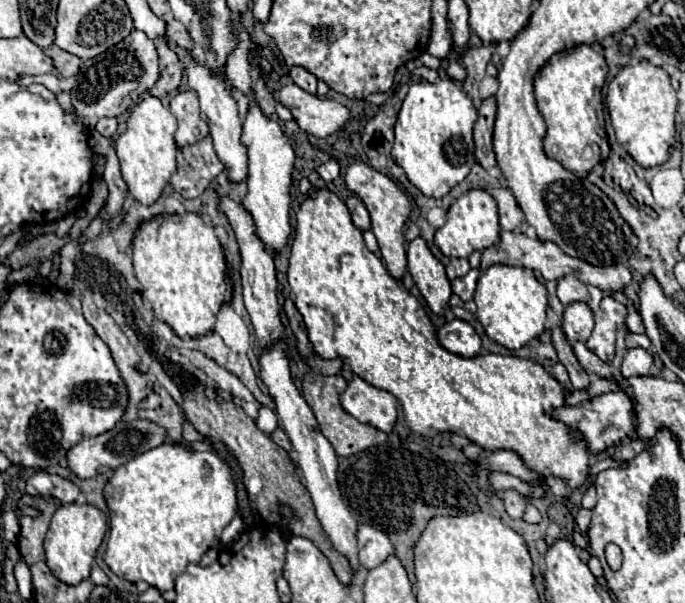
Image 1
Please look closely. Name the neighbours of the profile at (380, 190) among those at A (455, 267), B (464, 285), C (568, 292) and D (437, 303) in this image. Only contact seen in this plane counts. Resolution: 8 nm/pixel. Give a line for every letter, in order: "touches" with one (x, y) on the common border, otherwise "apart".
A: apart
B: apart
C: apart
D: touches (405, 256)

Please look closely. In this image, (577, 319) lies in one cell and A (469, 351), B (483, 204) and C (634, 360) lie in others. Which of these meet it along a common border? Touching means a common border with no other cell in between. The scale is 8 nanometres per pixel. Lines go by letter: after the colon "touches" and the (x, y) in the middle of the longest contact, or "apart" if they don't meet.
A: apart
B: apart
C: apart

